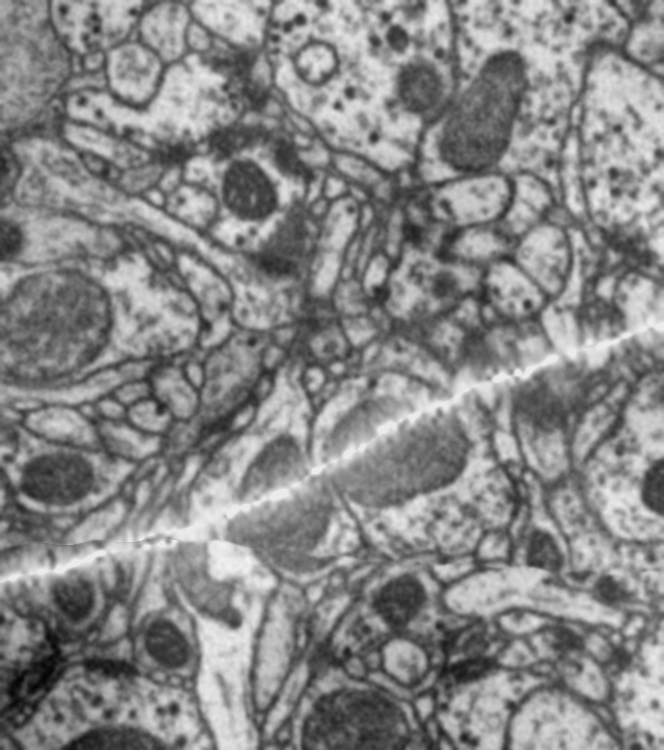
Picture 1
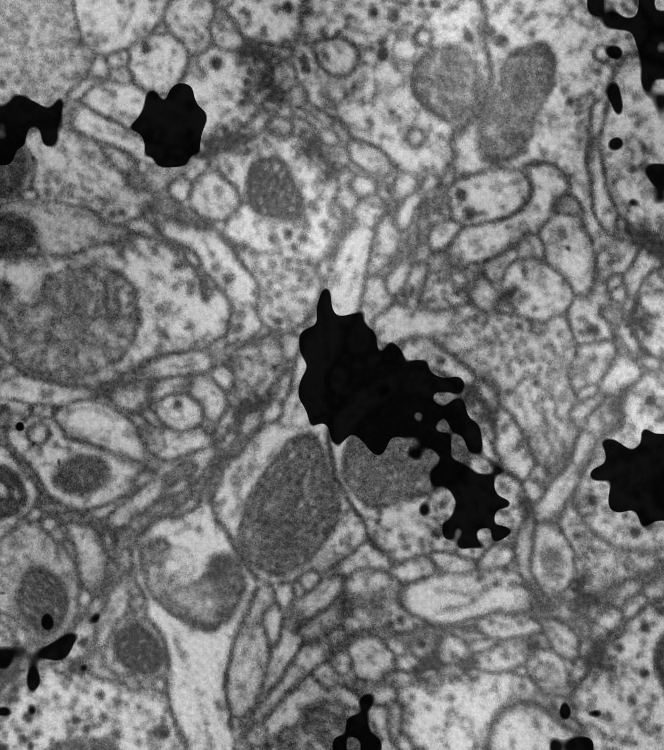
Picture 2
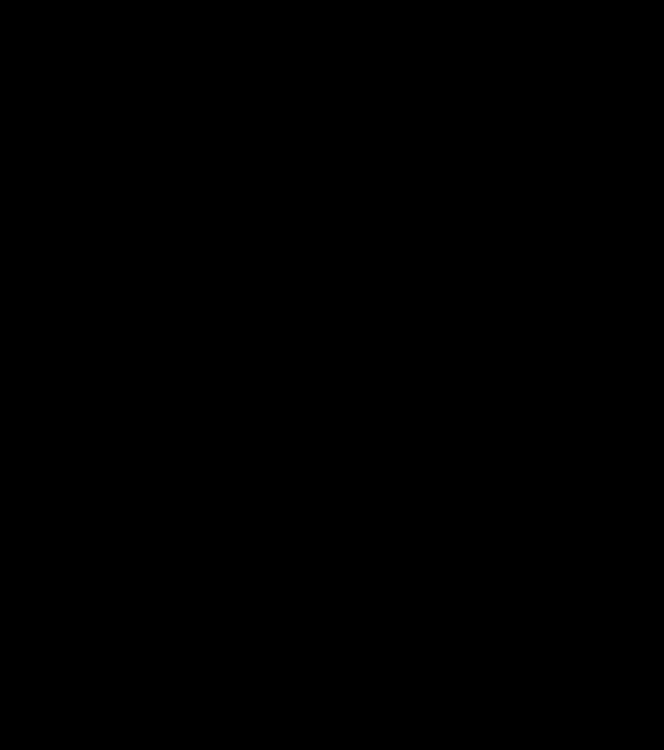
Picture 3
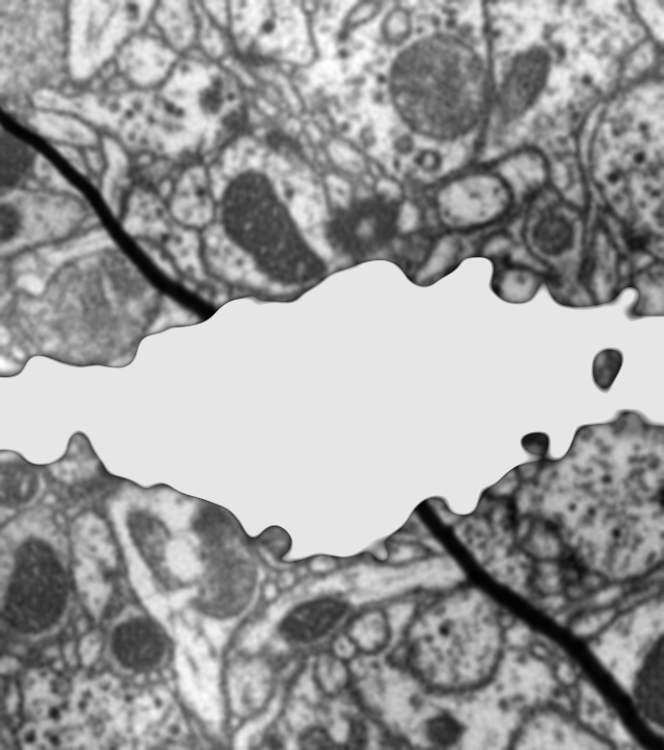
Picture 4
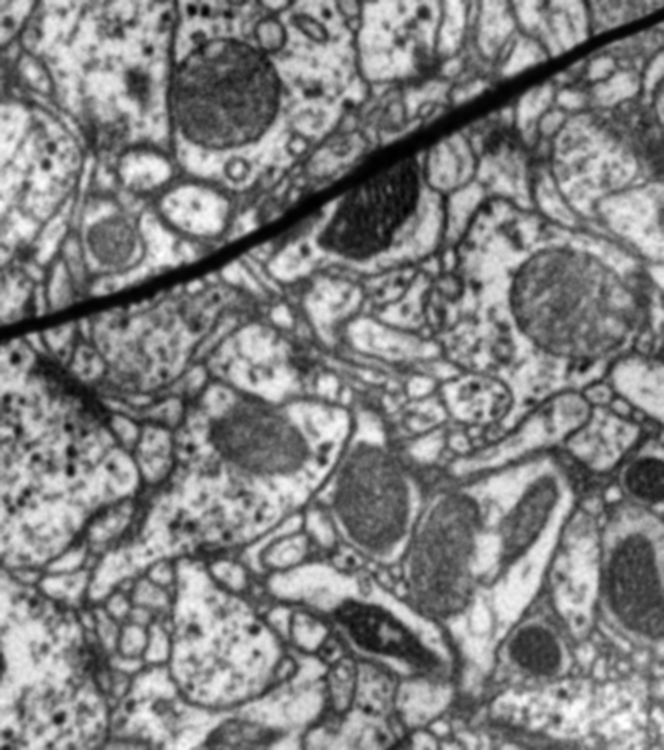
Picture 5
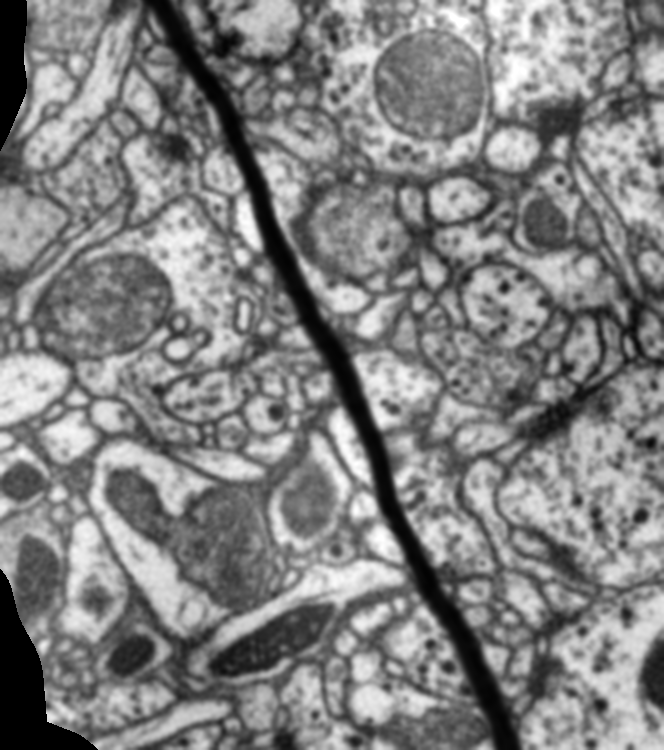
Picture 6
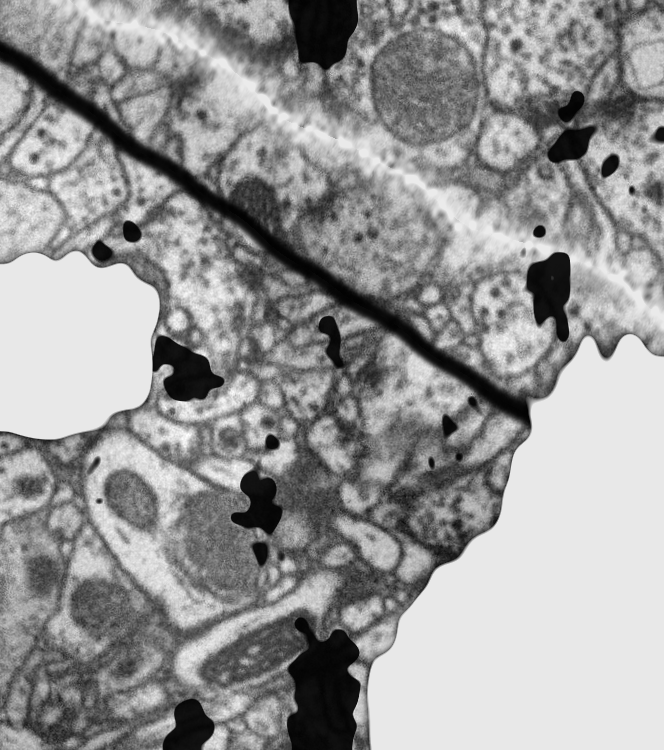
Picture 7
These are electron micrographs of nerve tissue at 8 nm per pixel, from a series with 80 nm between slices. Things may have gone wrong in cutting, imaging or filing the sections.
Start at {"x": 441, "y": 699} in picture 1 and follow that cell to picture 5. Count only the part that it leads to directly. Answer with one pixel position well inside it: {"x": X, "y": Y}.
{"x": 264, "y": 734}

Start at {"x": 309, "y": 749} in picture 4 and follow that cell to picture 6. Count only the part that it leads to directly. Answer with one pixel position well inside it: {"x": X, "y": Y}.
{"x": 331, "y": 749}

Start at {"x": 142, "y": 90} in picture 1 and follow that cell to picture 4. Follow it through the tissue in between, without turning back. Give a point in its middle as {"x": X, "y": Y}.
{"x": 146, "y": 63}

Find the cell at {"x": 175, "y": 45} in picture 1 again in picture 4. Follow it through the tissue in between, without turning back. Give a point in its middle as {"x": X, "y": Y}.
{"x": 175, "y": 16}

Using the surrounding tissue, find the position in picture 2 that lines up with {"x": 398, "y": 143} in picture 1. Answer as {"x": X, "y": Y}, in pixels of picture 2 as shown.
{"x": 424, "y": 139}

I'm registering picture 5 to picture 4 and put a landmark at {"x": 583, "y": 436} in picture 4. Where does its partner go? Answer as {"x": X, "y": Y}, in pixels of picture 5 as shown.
{"x": 67, "y": 413}

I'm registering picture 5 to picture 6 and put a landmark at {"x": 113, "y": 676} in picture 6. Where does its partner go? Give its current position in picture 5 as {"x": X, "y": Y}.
{"x": 558, "y": 677}

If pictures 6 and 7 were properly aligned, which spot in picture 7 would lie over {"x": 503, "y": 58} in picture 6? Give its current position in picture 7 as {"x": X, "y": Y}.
{"x": 499, "y": 57}

